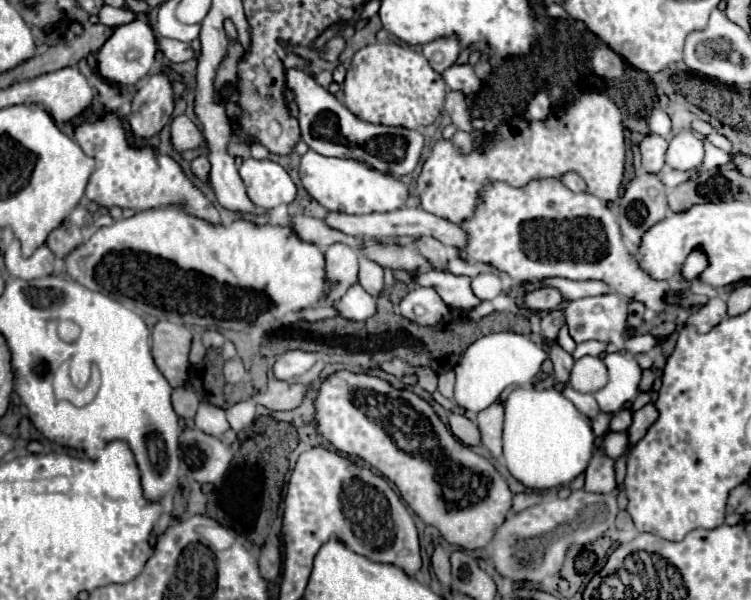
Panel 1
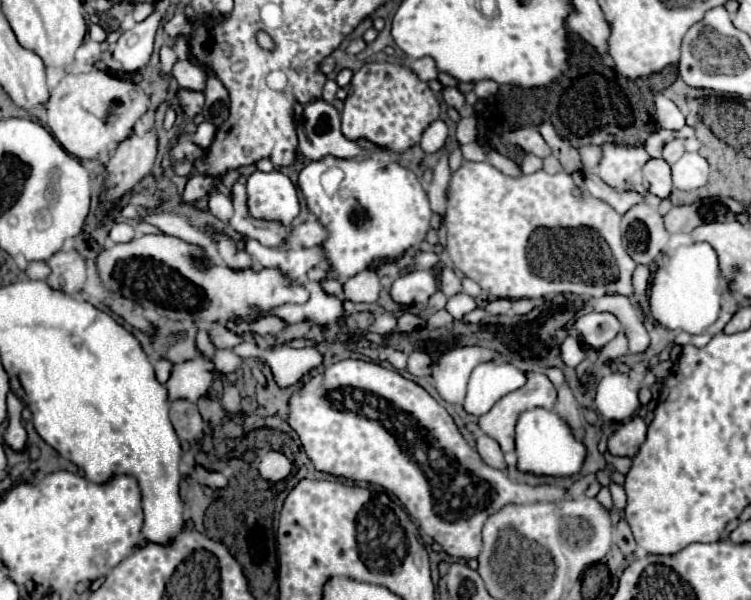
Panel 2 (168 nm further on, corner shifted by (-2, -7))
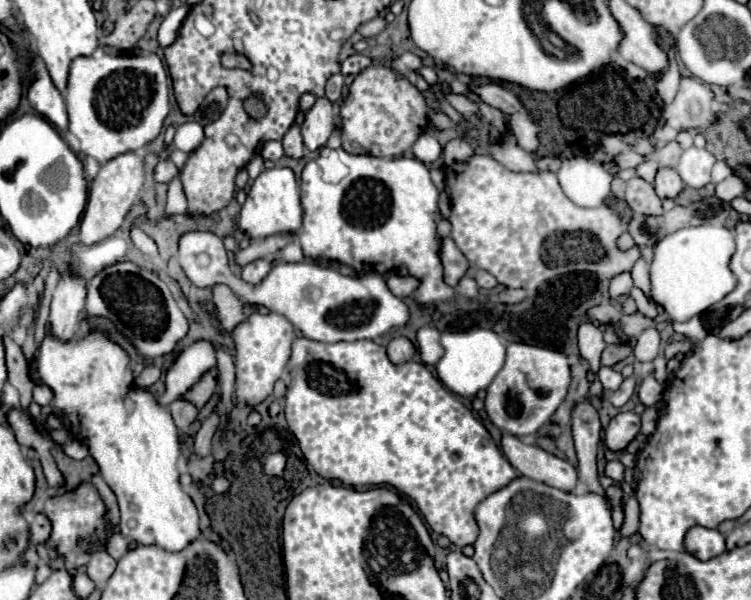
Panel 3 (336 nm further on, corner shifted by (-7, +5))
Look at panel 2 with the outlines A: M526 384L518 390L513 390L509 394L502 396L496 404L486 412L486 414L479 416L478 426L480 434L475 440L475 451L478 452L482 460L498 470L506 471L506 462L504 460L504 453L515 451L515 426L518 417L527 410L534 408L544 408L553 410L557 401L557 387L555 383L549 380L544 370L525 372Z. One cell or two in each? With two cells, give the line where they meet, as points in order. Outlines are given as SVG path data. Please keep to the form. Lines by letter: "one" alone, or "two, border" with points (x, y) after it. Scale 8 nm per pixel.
A: two, border (480, 434), (491, 437), (503, 453)

